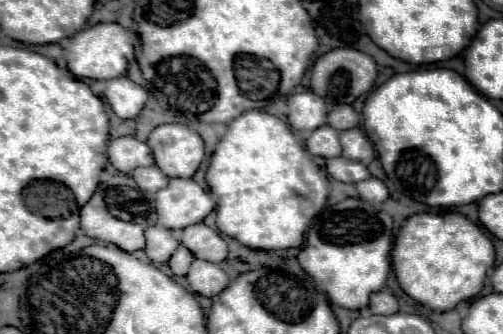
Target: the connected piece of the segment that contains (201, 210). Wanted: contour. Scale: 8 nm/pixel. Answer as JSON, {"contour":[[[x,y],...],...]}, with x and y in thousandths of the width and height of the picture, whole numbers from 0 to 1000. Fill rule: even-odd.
{"contour":[[[336,536],[336,554],[312,578],[312,668],[340,692],[360,692],[372,674],[400,668],[423,626],[427,596],[384,536]]]}

